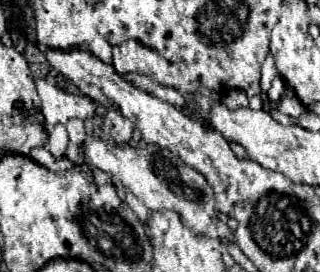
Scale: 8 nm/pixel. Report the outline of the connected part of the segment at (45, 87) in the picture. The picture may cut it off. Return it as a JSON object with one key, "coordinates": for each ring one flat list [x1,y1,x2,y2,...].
{"coordinates":[[36,80,36,90,40,98,40,114,44,124,66,124,72,118,90,120,96,112,96,104,86,96,74,96,70,92,64,92,56,88,50,82]]}

